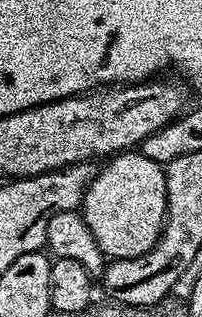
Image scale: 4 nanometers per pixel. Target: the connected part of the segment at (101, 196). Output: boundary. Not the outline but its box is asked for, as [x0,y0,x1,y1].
[81,150,167,260]

